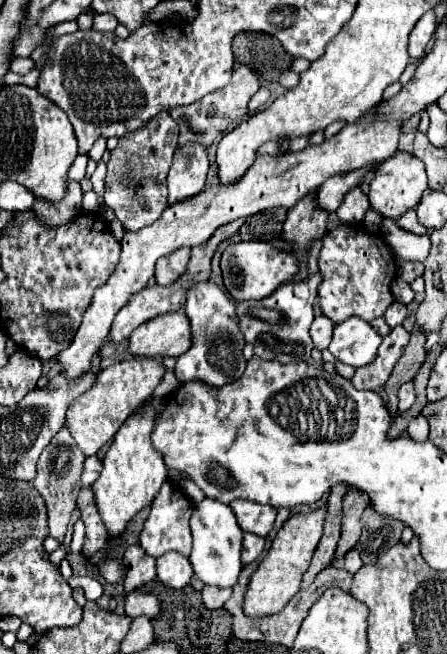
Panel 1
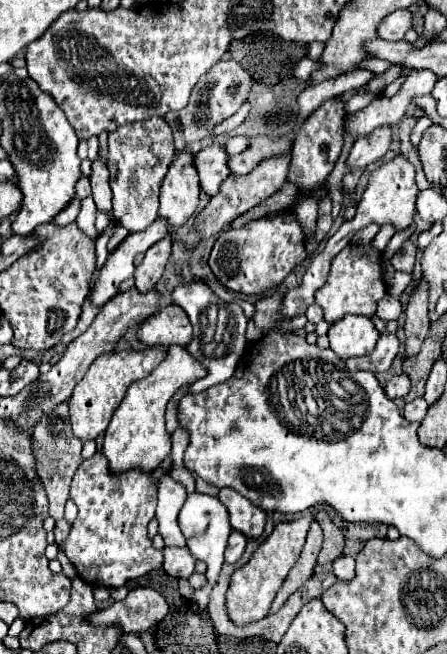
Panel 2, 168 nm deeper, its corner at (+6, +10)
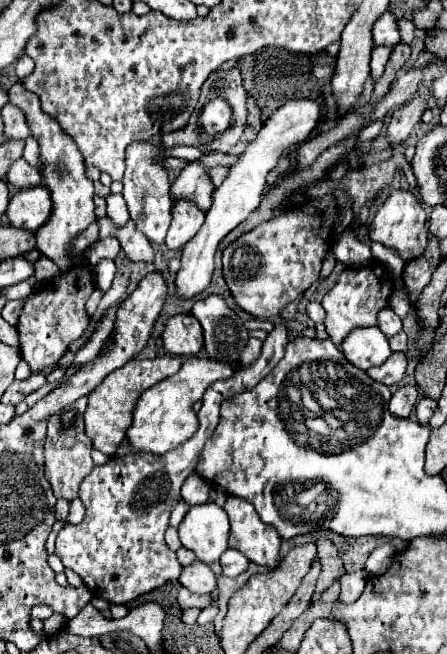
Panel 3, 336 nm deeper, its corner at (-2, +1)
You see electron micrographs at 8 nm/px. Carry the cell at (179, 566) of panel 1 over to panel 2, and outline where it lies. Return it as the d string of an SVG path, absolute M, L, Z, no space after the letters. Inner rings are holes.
M163 548L163 570L175 578L189 578L195 570L195 558L189 548Z

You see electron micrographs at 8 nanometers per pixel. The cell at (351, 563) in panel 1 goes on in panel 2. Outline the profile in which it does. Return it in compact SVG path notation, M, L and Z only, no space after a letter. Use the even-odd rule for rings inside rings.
M339 556L333 562L333 572L341 580L351 580L355 576L355 560L351 556Z

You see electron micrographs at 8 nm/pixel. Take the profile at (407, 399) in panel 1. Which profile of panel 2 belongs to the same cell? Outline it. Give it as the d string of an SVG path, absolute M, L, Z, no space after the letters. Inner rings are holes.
M399 374L399 376L393 376L387 386L385 386L385 394L391 398L391 400L399 400L403 398L407 392L409 392L411 384L409 384L409 378L405 374Z

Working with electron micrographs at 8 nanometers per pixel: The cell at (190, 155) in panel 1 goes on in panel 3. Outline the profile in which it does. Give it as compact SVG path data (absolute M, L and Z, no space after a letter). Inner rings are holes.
M177 201L173 207L173 221L167 231L165 243L169 249L181 249L189 239L193 239L203 225L203 211L199 211L189 201Z

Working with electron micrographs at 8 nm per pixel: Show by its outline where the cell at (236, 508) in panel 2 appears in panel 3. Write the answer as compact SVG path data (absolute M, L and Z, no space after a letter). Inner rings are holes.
M227 497L223 509L227 511L231 523L229 547L237 549L257 565L265 565L269 569L277 567L281 537L275 527L263 523L255 507L245 499Z

